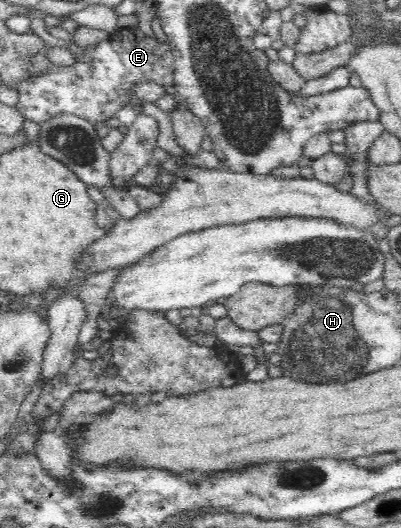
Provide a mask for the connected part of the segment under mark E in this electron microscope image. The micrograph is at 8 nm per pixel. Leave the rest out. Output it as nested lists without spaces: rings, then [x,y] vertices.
[[[127,27],[99,44],[81,48],[84,53],[74,56],[73,65],[53,65],[49,73],[19,83],[16,109],[21,116],[40,125],[55,115],[73,113],[97,126],[116,117],[118,111],[130,103],[127,95],[131,95],[135,83],[150,79],[164,87],[173,86],[174,61],[169,39],[164,43],[145,37],[138,27]]]

